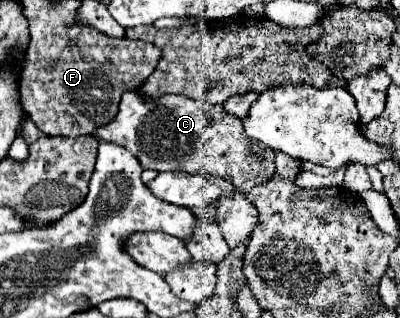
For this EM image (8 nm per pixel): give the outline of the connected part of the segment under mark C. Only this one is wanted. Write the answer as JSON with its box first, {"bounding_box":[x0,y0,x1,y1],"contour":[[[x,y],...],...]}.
{"bounding_box":[94,88,274,194],"contour":[[[140,88],[126,90],[120,100],[120,110],[116,118],[108,126],[100,126],[94,136],[98,140],[114,142],[124,148],[128,148],[142,168],[154,168],[158,172],[166,170],[178,170],[178,172],[190,172],[190,174],[214,174],[230,182],[234,188],[238,188],[242,194],[248,194],[256,184],[268,182],[274,172],[274,150],[268,150],[268,146],[260,146],[260,142],[252,142],[244,134],[244,124],[240,118],[234,114],[228,114],[222,106],[202,102],[202,100],[192,100],[188,96],[180,94],[162,94],[160,98],[154,100],[144,100],[140,96]]]}

